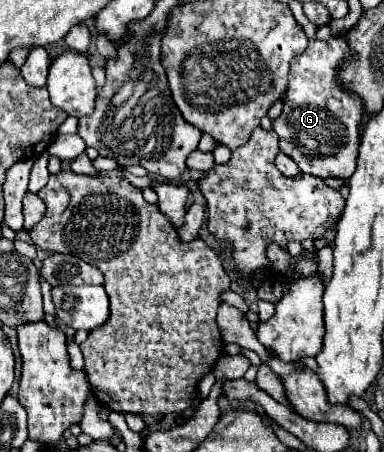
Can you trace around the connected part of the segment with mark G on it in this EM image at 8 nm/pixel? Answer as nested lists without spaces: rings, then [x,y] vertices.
[[[330,37],[328,41],[310,41],[308,49],[290,63],[284,109],[280,117],[272,121],[272,129],[280,137],[280,151],[294,159],[302,173],[320,179],[334,177],[348,181],[356,169],[364,105],[362,99],[344,89],[338,79],[340,63],[354,59],[354,55],[354,49],[344,37]]]

